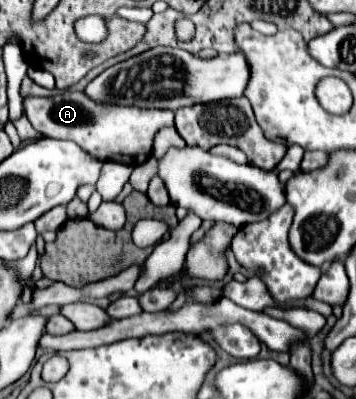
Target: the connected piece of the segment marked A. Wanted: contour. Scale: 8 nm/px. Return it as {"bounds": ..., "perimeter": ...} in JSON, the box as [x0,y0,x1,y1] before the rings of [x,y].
{"bounds":[24,90,174,166],"perimeter":[[[64,90],[50,98],[24,98],[24,114],[28,116],[34,130],[48,138],[72,140],[82,146],[88,154],[100,156],[102,162],[112,160],[128,166],[138,166],[152,154],[152,142],[160,128],[174,126],[172,110],[142,110],[132,106],[100,106],[92,104],[84,92]]]}

